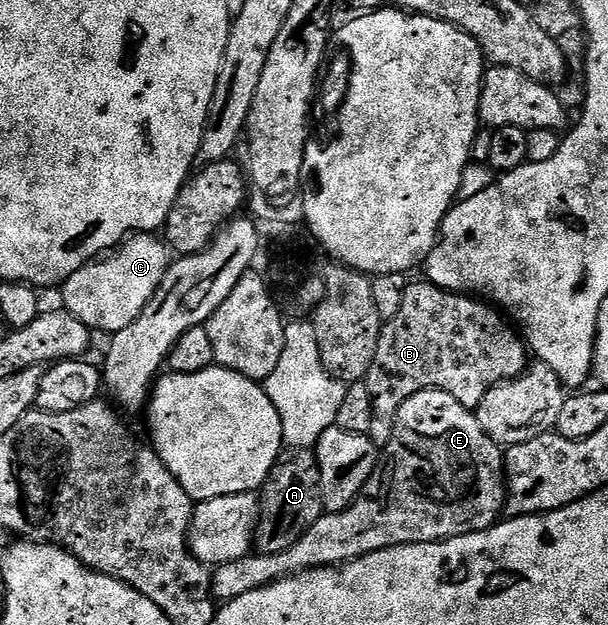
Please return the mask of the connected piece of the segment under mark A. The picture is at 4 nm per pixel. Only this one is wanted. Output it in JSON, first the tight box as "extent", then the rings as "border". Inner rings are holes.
{"extent":[255,450,325,554],"border":[[[295,450],[288,456],[289,459],[286,457],[273,467],[263,487],[255,535],[255,550],[259,554],[287,552],[325,513],[316,453],[313,450]]]}

